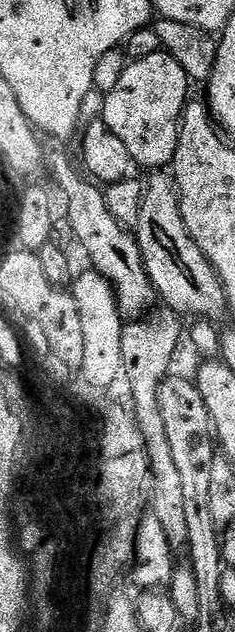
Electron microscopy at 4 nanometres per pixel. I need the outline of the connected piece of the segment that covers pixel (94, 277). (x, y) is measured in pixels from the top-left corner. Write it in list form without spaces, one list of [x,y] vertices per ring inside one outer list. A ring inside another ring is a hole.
[[[87,270],[74,279],[71,293],[79,308],[85,339],[85,355],[79,374],[95,386],[110,386],[124,371],[121,338],[125,322],[113,286],[97,271]]]

